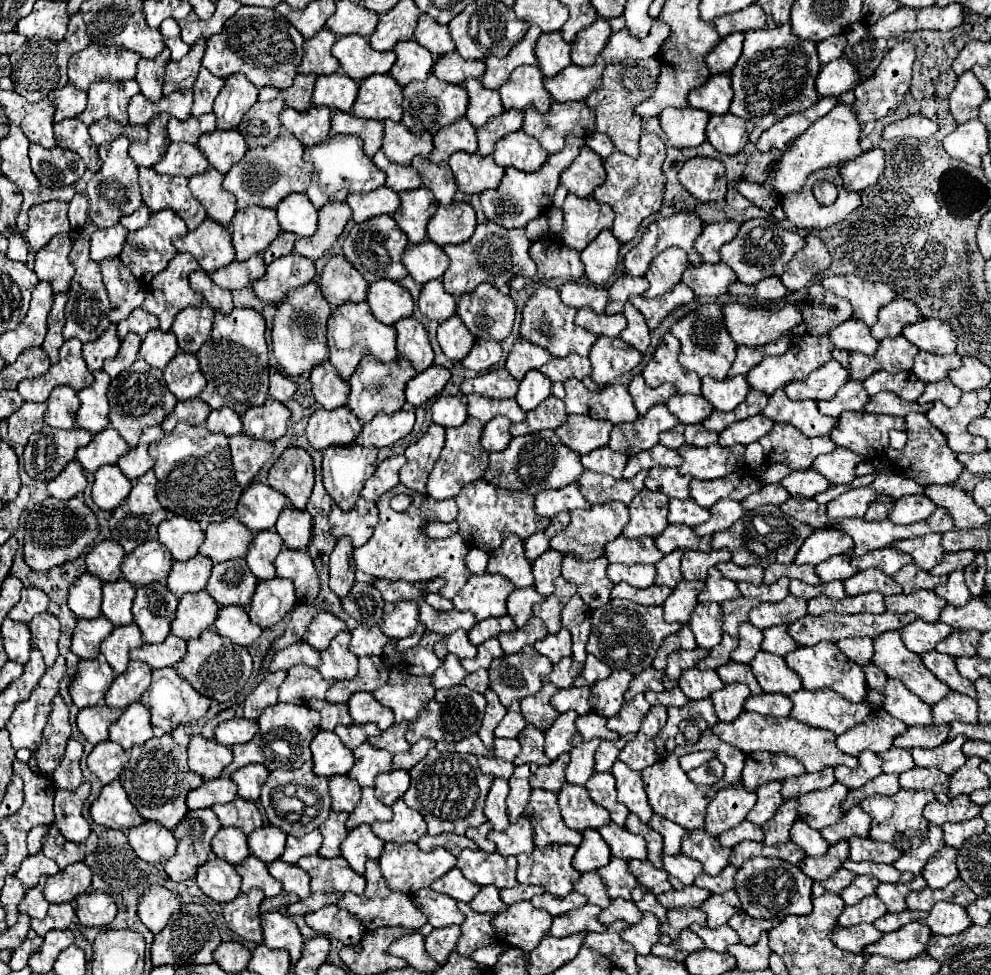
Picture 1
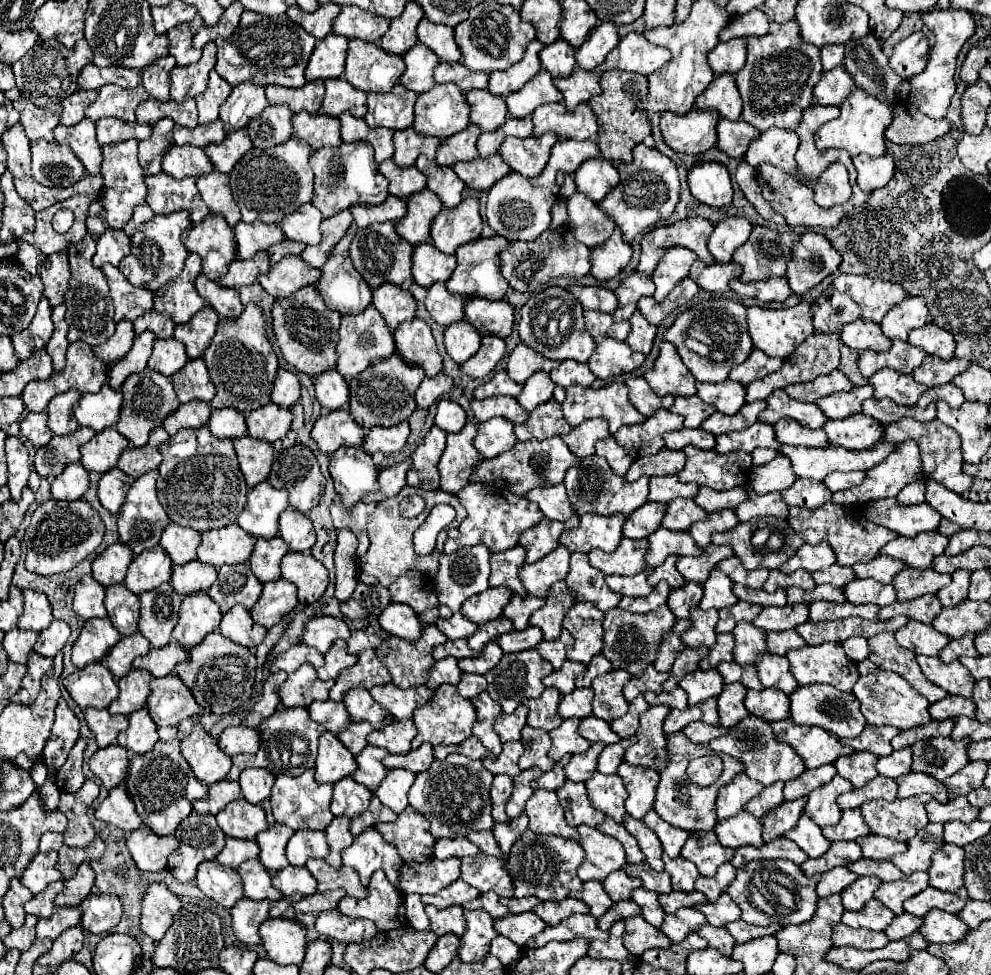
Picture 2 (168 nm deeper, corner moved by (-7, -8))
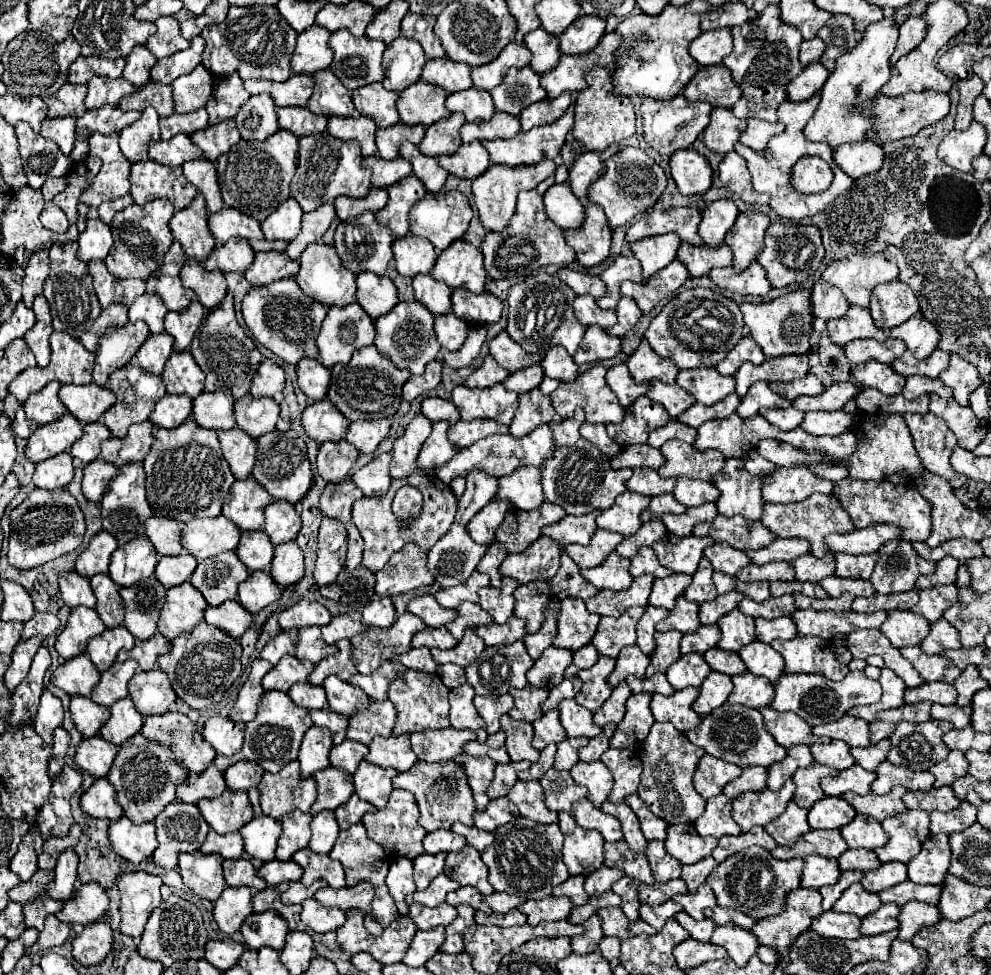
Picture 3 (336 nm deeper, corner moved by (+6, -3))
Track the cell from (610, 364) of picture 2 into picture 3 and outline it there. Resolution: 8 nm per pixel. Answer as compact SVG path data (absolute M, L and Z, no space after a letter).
M588 326L586 334L574 354L574 362L578 366L590 364L590 362L600 362L614 358L620 352L620 338L614 338L606 334L606 330L598 326Z

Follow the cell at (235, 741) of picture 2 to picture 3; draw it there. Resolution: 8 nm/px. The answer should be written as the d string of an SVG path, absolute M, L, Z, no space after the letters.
M212 716L206 720L202 736L210 746L216 750L216 754L232 756L242 748L244 742L244 724L232 722L228 718Z

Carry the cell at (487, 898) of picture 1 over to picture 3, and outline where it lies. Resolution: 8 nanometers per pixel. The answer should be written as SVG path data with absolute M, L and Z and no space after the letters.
M472 886L458 888L458 890L450 892L450 894L446 896L446 902L448 902L450 906L468 904L468 906L472 906L474 910L482 910L482 912L486 912L486 914L490 914L490 912L492 912L492 910L490 910L490 906L486 906L486 904L482 902L482 896L478 894L478 890L474 890Z

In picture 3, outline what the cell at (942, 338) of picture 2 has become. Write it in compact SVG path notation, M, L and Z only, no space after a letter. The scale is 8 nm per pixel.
M914 314L910 320L906 320L902 326L896 326L890 330L890 338L898 338L906 344L906 348L918 358L928 358L940 340L940 334L934 324L930 324L922 314Z

